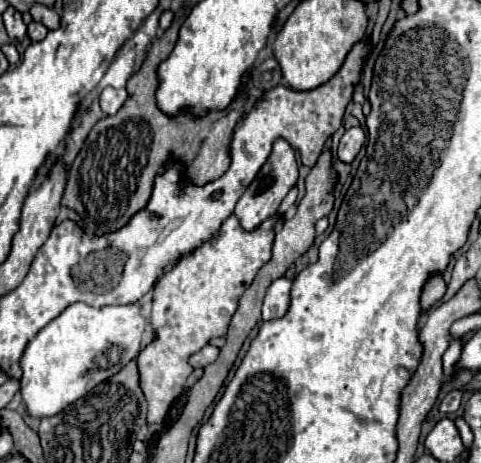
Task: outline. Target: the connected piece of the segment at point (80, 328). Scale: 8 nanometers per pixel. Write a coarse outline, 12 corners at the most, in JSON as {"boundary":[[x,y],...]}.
{"boundary":[[139,303],[69,305],[21,357],[29,415],[57,415],[139,355]]}

